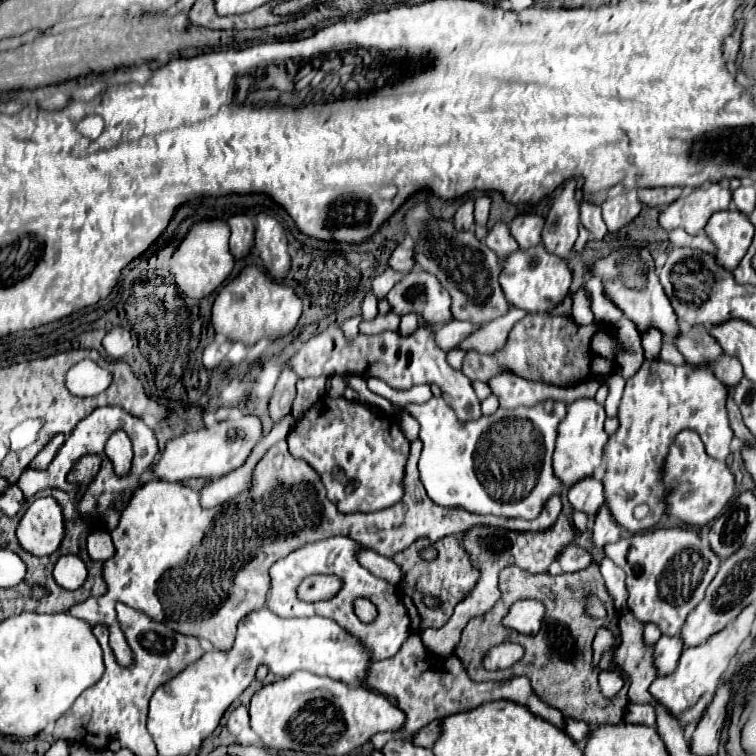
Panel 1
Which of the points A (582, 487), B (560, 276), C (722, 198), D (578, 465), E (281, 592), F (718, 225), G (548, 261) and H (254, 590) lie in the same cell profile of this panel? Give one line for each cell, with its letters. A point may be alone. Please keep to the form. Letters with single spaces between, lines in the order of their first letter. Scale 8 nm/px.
A
B G
C
D
E
F
H

